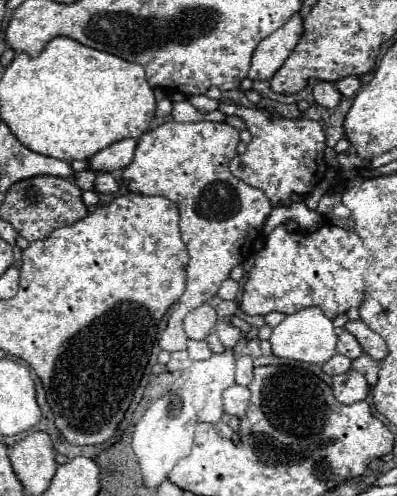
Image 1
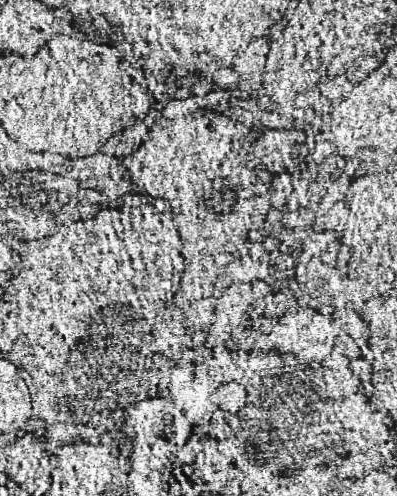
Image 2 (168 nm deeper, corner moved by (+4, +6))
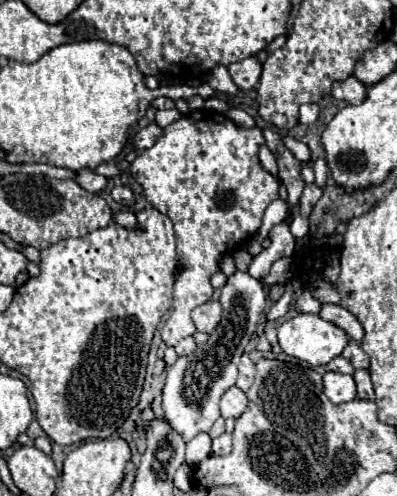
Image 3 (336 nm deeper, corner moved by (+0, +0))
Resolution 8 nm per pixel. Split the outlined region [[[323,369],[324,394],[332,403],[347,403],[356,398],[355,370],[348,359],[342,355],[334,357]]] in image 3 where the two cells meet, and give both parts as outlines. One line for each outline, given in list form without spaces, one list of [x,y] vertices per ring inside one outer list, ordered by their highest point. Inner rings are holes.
[[[342,355],[334,357],[334,359],[332,359],[328,365],[323,367],[323,369],[324,371],[334,371],[348,375],[353,375],[355,372],[352,363],[350,363],[350,361],[348,361],[345,357],[342,357]]]
[[[324,371],[323,390],[326,397],[335,404],[347,403],[356,398],[356,382],[353,375]]]

